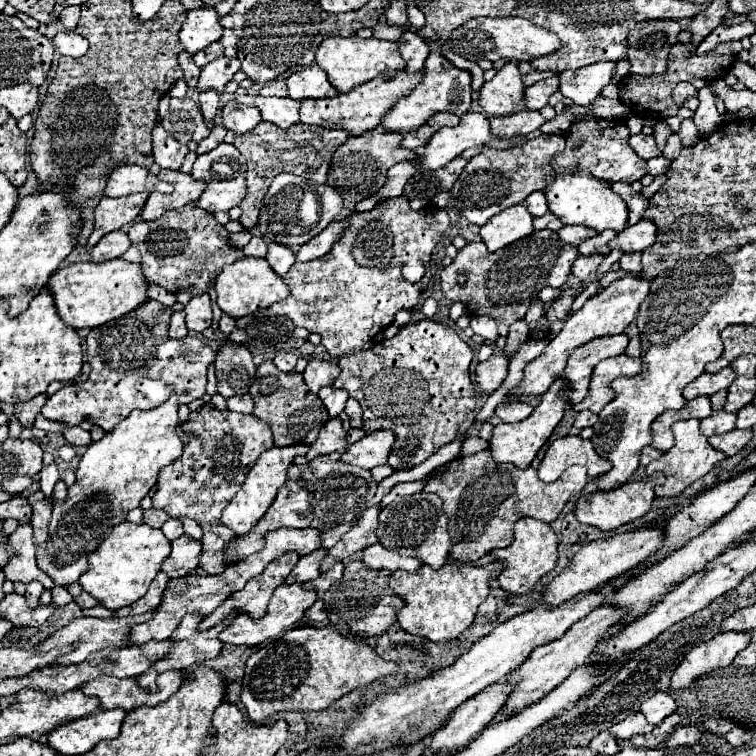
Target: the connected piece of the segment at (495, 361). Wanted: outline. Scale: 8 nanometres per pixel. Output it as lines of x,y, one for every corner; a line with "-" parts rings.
494,353
488,361
478,363
476,383
480,385
480,389
486,395
490,395
492,391
496,391
502,385
504,377
508,373
508,361
510,361
510,357
506,357
504,353

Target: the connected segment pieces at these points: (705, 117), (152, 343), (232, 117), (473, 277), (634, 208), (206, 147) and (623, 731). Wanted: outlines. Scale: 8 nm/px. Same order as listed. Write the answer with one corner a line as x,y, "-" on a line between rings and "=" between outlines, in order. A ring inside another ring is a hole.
710,83
704,85
698,91
698,101
700,101
700,107
694,113
694,123
696,123
698,131
700,131
700,135
710,135
724,121
724,117
716,109
716,95
714,95
=
144,301
136,311
92,329
86,337
86,359
92,367
90,377
84,383
64,386
48,397
42,415
68,425
88,421
104,431
112,431
134,409
154,409
170,393
178,393
180,405
200,399
206,393
206,371
216,351
198,337
172,339
168,335
170,315
172,307
=
228,101
222,109
222,125
230,131
238,133
248,133
252,127
256,127
262,121
260,111
256,107
240,105
236,101
=
534,231
532,235
510,243
508,247
490,253
484,243
466,243
452,265
440,273
442,293
450,301
466,305
470,317
488,315
498,323
498,333
508,335
512,323
524,319
528,307
538,299
542,287
562,287
570,275
570,267
578,257
578,249
560,241
554,231
-
458,273
466,275
464,287
458,287
=
614,183
614,185
610,185
610,189
612,189
614,193
618,193
618,195
624,199
624,203
628,205
628,211
630,211
628,225
638,223
638,221
642,219
644,211
648,209
648,199
642,197
640,193
636,193
628,183
=
214,127
214,129
212,129
212,133
210,133
204,141
200,141
200,143
198,143
196,153
198,153
198,155
202,155
202,153
212,151
214,147
218,147
218,145
224,141
224,135
226,135
226,129
224,129
224,127
=
636,713
636,715
628,715
628,719
616,723
610,727
610,733
616,735
616,739
620,741
626,741
630,739
632,735
636,733
650,733
654,729
654,725
650,725
642,713

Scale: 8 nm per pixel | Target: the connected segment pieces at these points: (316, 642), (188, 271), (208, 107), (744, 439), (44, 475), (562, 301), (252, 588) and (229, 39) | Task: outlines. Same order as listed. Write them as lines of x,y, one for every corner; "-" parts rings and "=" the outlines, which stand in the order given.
298,627
286,631
280,639
272,639
262,643
262,647
252,653
246,661
244,679
242,679
242,703
248,711
248,717
254,723
260,723
264,717
274,711
322,711
330,707
336,699
350,693
360,685
368,685
376,679
382,679
390,673
396,673
398,665
392,661
384,661
376,655
376,651
364,643
354,643
340,633
330,633
328,627
=
188,203
182,209
170,209
156,221
136,221
130,225
128,235
130,235
132,247
136,247
142,255
140,267
142,267
144,277
148,277
150,285
156,283
170,293
178,293
188,287
194,289
194,295
206,293
208,285
214,285
212,279
218,275
218,271
224,265
230,265
244,257
242,251
240,251
240,255
234,255
234,249
228,247
228,231
224,229
224,225
220,225
212,213
200,209
196,203
=
208,89
208,91
202,91
200,93
200,109
202,109
202,115
204,115
204,123
208,127
212,127
212,119
216,117
218,109
220,109
220,93
=
732,429
728,433
722,433
722,435
714,435
708,439
710,445
714,449
720,449
724,451
726,455
736,455
738,451
742,451
750,441
752,441
752,429
=
48,465
48,467
42,467
40,471
40,485
42,485
42,493
48,497
52,495
52,489
56,485
56,481
60,481
60,471
56,465
=
566,287
566,289
562,291
562,295
552,303
552,307
550,307
550,311
548,311
548,319
550,319
550,321
566,319
574,297
576,297
576,291
574,291
572,287
=
284,553
282,557
274,559
256,579
250,579
244,589
232,593
214,613
204,617
202,627
214,627
214,625
222,623
222,619
232,611
248,613
254,619
262,617
268,609
274,589
286,581
286,577
290,575
290,571
298,563
298,559
300,559
300,555
296,555
296,553
=
224,29
224,35
222,35
220,43
224,45
224,55
236,57
236,35
234,35
232,29

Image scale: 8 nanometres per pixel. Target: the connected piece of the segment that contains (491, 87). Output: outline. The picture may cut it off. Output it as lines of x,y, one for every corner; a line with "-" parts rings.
506,63
492,81
480,89
480,105
488,115
510,115
524,97
518,63

